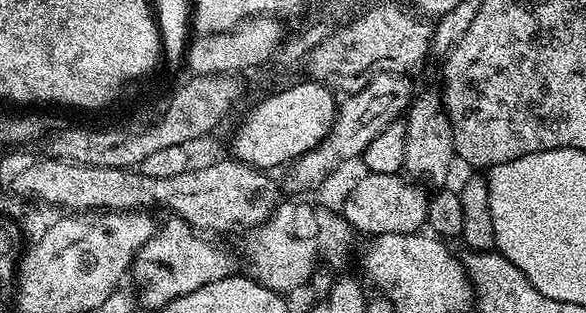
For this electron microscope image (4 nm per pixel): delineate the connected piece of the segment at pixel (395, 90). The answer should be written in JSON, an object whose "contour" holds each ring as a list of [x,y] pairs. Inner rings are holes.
{"contour":[[[380,73],[380,77],[372,77],[364,89],[354,95],[347,95],[338,103],[338,111],[334,115],[334,124],[330,132],[308,153],[293,160],[285,168],[286,187],[290,191],[306,191],[309,187],[318,187],[341,163],[349,159],[357,160],[368,149],[372,137],[376,137],[388,125],[399,122],[409,111],[412,102],[412,90],[405,74]]]}

